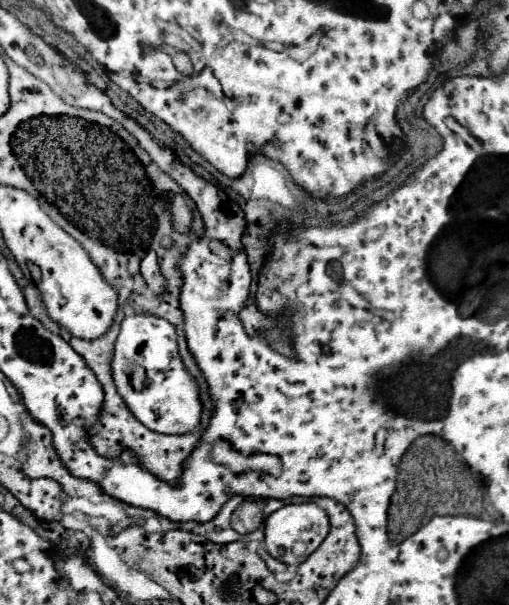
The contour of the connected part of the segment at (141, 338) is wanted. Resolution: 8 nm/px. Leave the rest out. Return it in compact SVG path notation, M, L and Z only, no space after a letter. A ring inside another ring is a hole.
M136 311L128 313L120 323L120 333L114 345L114 357L110 367L118 395L124 399L136 419L146 427L152 427L156 433L180 435L188 433L188 429L200 423L198 387L182 365L182 359L178 355L176 329L166 319ZM128 363L138 363L146 369L146 387L142 391L132 389Z

